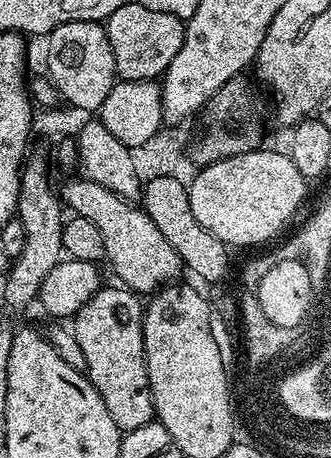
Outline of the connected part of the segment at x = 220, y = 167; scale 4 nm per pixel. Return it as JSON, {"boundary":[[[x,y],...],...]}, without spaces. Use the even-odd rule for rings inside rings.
{"boundary":[[[261,146],[252,152],[222,158],[201,167],[188,185],[190,210],[194,210],[194,218],[198,218],[198,222],[202,222],[202,226],[206,226],[206,230],[210,230],[210,234],[217,236],[223,244],[248,248],[251,244],[264,244],[274,239],[287,226],[288,219],[291,221],[305,203],[304,187],[305,178],[298,174],[298,166],[294,166],[287,151],[271,152],[267,146]]]}

